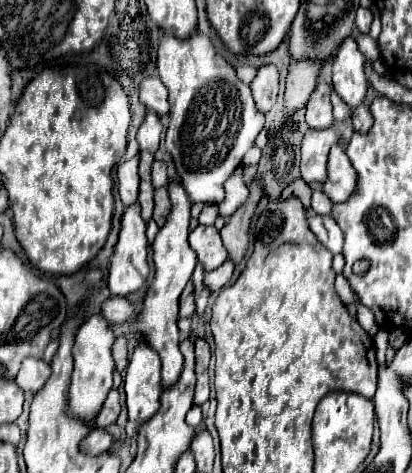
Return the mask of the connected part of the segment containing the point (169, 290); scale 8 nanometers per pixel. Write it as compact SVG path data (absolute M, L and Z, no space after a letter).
M172 180L168 184L168 192L170 192L170 200L172 200L172 212L166 220L166 224L160 228L154 244L152 244L152 258L154 258L154 266L156 266L156 274L154 280L150 284L150 290L144 298L144 306L142 312L138 314L136 322L132 324L134 332L144 332L146 342L158 352L160 360L162 360L162 386L168 388L172 386L180 372L182 372L182 352L178 348L178 298L184 290L184 286L188 284L188 280L192 278L194 266L196 266L196 252L190 248L188 244L188 232L190 232L190 198L182 186L182 182Z

